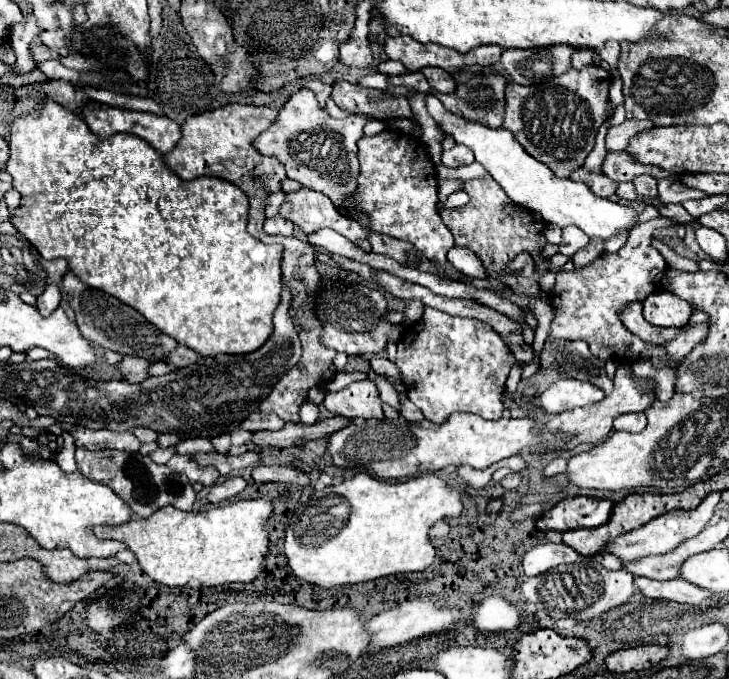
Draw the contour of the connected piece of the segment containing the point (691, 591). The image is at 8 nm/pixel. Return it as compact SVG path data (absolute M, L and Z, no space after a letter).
M634 577L634 583L640 589L640 593L650 599L666 599L666 601L688 603L688 605L700 605L700 601L704 601L712 595L706 589L686 583L684 579L654 581L654 579L646 579L646 577Z

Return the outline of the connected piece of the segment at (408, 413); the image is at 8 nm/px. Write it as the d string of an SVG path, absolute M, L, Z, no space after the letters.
M406 395L400 397L400 403L402 403L402 413L400 415L404 415L408 421L422 421L424 419L422 411Z

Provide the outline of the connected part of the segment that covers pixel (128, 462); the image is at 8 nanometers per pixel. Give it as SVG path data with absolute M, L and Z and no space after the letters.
M78 447L76 461L84 477L88 477L94 483L98 481L108 485L138 517L150 517L154 511L166 505L172 505L180 511L192 511L192 505L196 501L196 493L186 475L174 473L166 465L156 465L150 457L144 457L140 453L126 453L116 449L88 451Z

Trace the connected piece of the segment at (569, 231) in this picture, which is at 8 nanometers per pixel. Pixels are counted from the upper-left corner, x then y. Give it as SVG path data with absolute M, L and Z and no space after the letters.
M566 227L564 229L564 239L560 243L560 253L564 255L574 255L578 249L586 247L590 243L590 239L578 229L578 227Z

